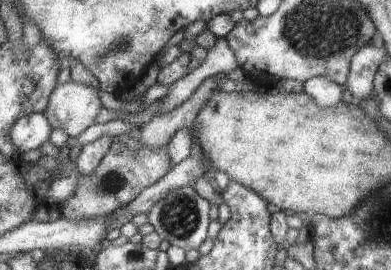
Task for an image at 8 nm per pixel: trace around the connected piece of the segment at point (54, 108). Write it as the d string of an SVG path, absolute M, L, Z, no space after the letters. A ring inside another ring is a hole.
M69 81L56 87L46 111L55 129L62 129L69 137L79 137L93 127L103 111L99 93L78 82Z

